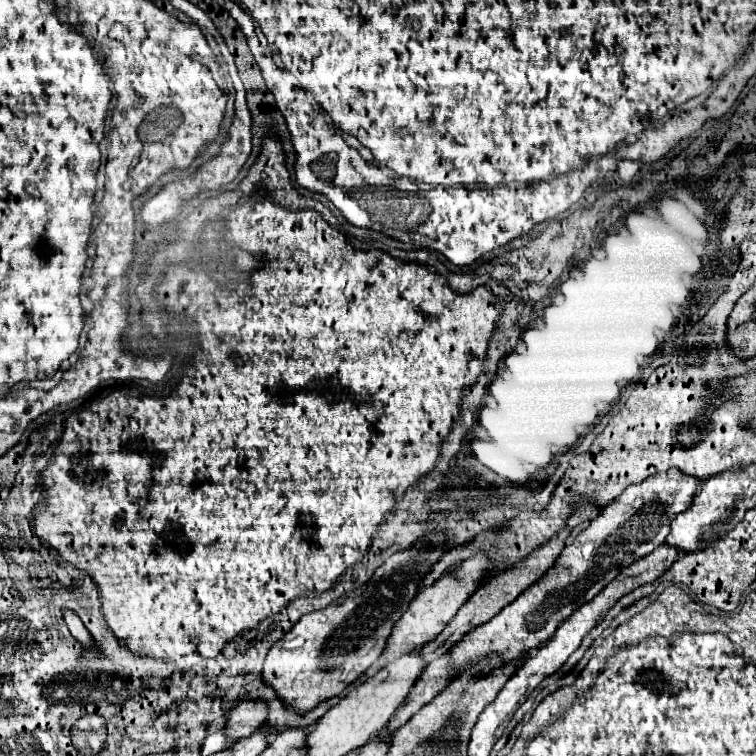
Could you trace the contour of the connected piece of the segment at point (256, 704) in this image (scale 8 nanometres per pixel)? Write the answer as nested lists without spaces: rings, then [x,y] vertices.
[[[254,700],[254,702],[240,702],[236,706],[236,710],[232,710],[226,718],[226,740],[228,744],[236,742],[236,740],[242,740],[250,734],[254,734],[254,730],[258,730],[266,718],[268,710],[266,710],[266,704],[260,702],[260,700]]]

